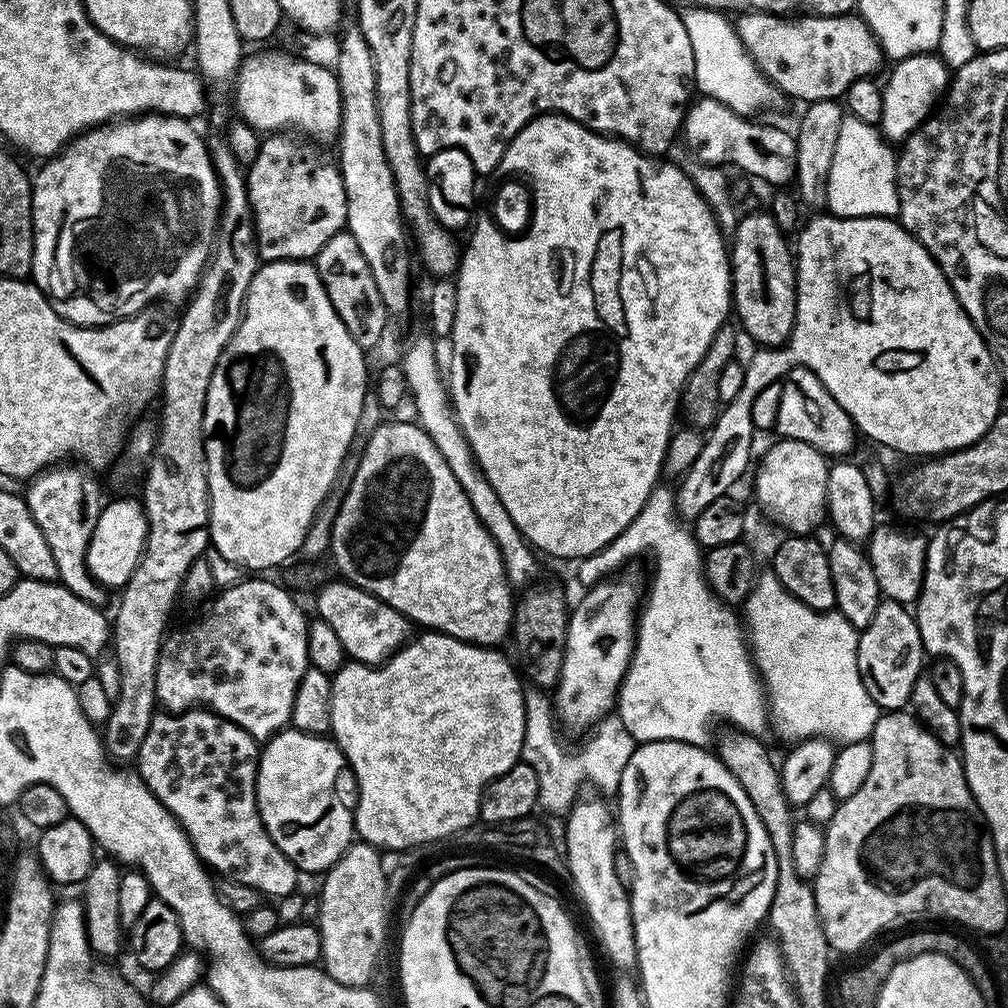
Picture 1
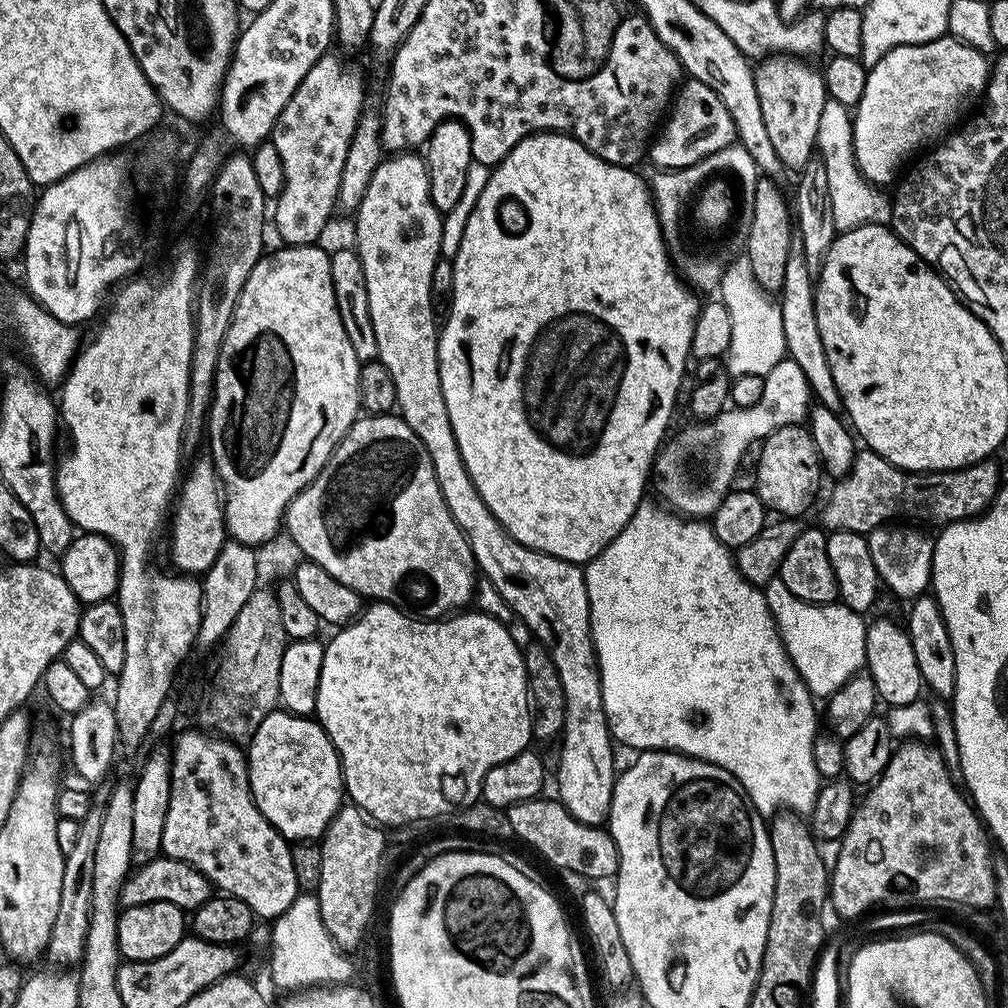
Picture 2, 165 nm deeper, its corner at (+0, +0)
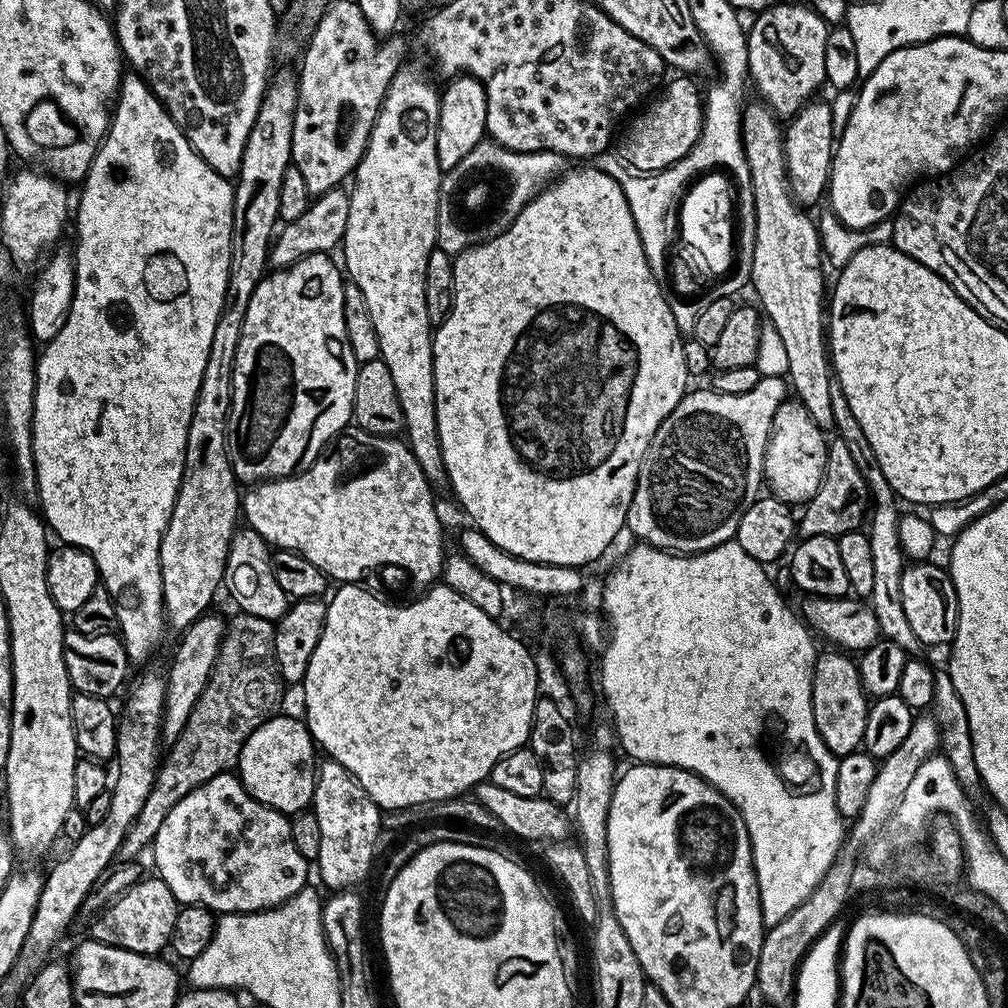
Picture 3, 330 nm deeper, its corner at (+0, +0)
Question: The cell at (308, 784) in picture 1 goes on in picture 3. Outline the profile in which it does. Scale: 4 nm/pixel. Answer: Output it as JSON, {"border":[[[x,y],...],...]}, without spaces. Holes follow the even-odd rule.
{"border":[[[272,714],[258,725],[243,742],[238,761],[238,775],[244,789],[258,802],[285,814],[305,811],[312,803],[316,785],[317,745],[304,720]]]}

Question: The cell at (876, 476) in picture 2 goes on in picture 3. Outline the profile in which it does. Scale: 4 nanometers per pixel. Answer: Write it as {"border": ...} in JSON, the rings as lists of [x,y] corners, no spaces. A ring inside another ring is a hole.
{"border":[[[833,439],[828,445],[828,461],[824,467],[824,477],[818,494],[803,505],[798,516],[798,532],[805,536],[835,536],[839,538],[847,532],[857,531],[865,523],[870,508],[870,495],[867,482],[859,473],[858,466],[850,456],[844,441]]]}

